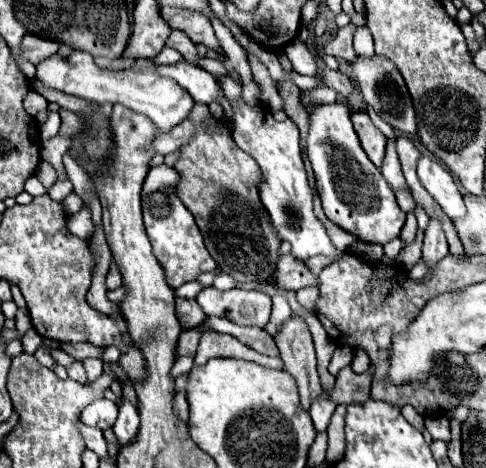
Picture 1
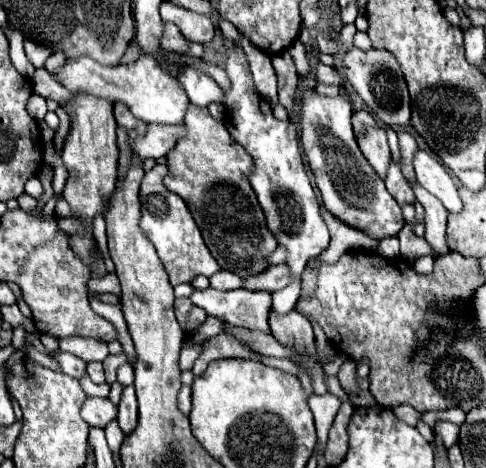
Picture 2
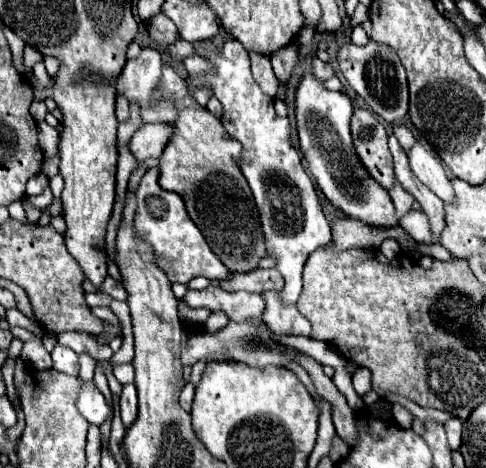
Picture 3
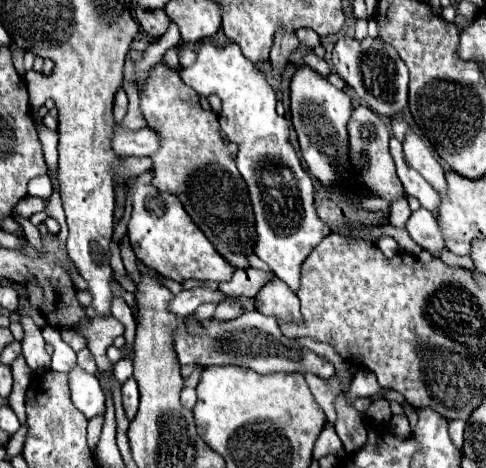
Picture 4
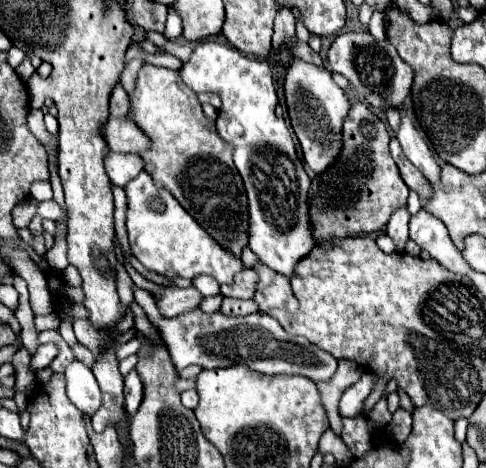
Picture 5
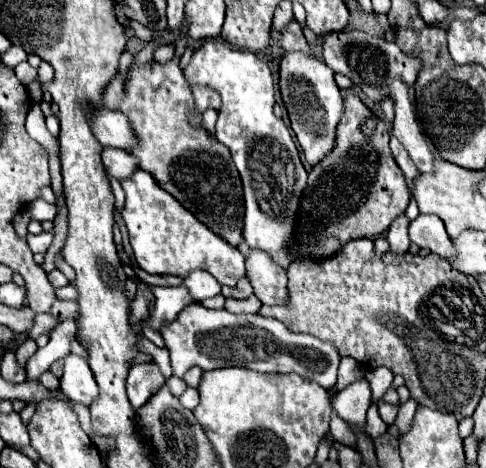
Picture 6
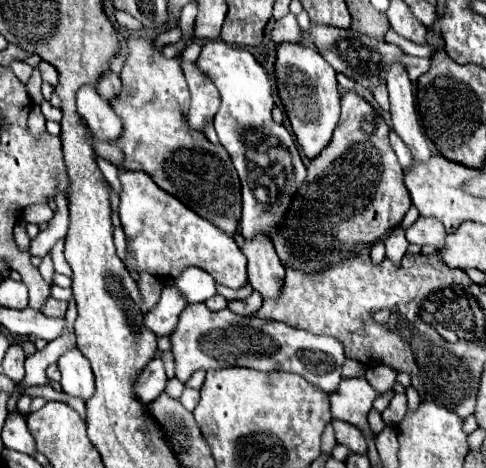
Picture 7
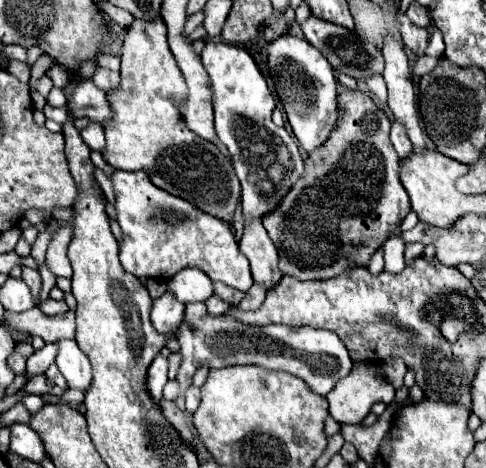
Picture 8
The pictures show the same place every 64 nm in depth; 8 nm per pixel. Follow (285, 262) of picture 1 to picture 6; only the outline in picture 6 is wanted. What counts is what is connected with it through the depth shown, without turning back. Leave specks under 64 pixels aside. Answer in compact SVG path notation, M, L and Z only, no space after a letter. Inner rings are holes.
M242 278L234 288L222 286L222 294L226 298L248 298L248 296L252 296L252 286L250 286L248 278Z

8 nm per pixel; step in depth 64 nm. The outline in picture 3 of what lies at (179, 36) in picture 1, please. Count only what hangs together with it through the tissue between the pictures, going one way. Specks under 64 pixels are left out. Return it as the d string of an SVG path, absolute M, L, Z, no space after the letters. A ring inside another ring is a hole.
M162 12L156 14L152 20L146 22L146 30L148 30L148 36L154 44L158 44L160 48L172 44L176 40L176 26L170 18L166 18Z

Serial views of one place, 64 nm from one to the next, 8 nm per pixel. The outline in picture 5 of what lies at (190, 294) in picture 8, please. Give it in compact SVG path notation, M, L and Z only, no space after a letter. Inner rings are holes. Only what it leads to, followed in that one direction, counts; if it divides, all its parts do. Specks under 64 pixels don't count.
M206 274L192 278L192 286L194 286L202 296L216 296L216 294L220 294L220 284L218 284L212 276L206 276Z

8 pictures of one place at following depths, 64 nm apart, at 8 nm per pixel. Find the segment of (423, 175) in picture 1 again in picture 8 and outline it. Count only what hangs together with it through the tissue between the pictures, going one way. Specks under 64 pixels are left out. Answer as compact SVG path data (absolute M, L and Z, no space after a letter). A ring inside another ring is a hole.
M386 34L382 54L386 60L386 68L382 76L388 86L388 106L392 108L394 118L406 126L414 152L424 152L427 149L426 135L420 124L420 114L416 105L414 84L410 81L411 69L404 42L394 34Z

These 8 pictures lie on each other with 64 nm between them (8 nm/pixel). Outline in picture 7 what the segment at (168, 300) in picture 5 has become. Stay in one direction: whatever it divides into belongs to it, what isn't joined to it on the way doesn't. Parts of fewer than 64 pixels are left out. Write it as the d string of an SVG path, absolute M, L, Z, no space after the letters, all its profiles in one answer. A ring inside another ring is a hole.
M166 286L162 290L160 302L146 314L146 326L158 336L170 336L176 330L182 310L186 308L186 300L180 296L176 286Z

